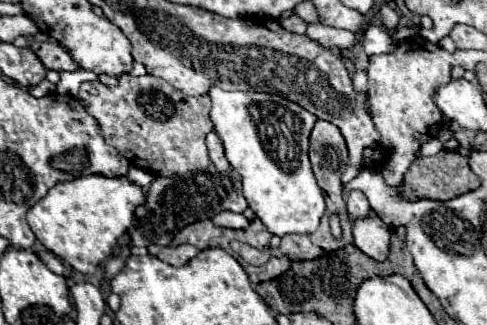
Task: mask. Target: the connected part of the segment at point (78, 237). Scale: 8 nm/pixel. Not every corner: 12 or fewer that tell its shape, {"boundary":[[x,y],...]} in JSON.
{"boundary":[[127,176],[53,186],[27,222],[47,250],[93,274],[145,206]]}

